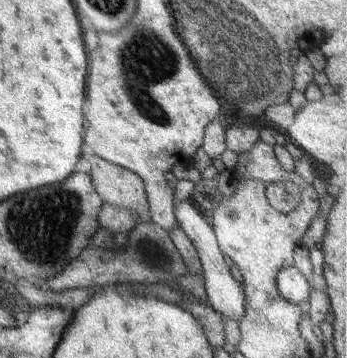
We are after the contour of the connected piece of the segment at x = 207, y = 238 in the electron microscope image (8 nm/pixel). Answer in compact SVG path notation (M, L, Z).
M188 198L174 205L173 215L175 216L175 222L194 245L199 256L208 304L219 315L227 316L230 320L240 320L245 311L243 286L230 275L229 267L224 263L222 253L219 251L215 234L211 226L206 222L205 213L193 205Z

